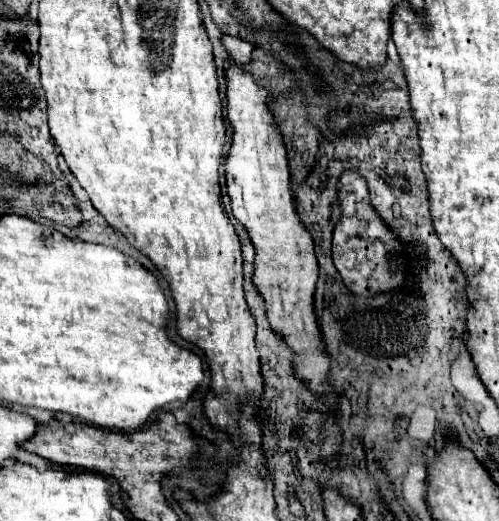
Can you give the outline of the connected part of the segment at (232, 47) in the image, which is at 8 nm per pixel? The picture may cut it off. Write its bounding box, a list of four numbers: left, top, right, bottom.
[222,36,254,64]

